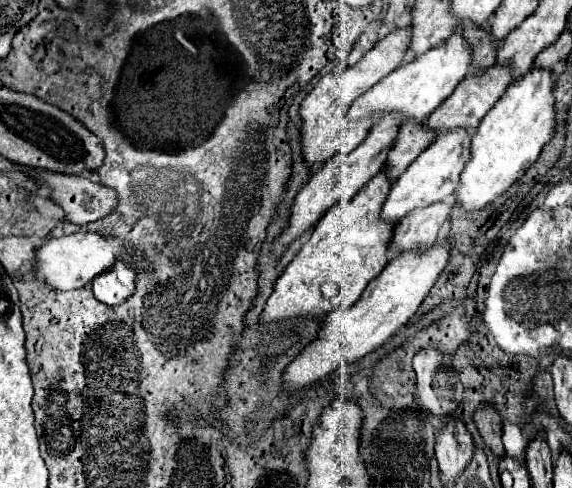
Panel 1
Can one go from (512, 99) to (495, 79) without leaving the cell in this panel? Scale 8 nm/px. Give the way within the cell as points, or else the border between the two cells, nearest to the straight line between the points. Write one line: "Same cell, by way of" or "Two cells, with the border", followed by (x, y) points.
Two cells, with the border (471, 133), (479, 126), (479, 123), (482, 123), (483, 117), (503, 96), (512, 80)

